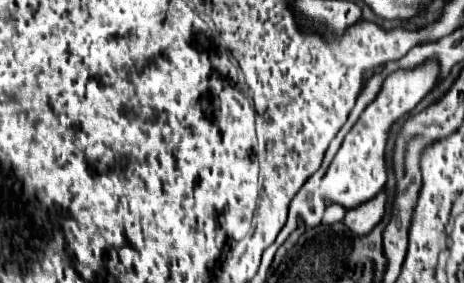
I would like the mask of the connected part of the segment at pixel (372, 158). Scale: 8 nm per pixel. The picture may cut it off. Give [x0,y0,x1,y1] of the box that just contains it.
[320,57,438,209]

